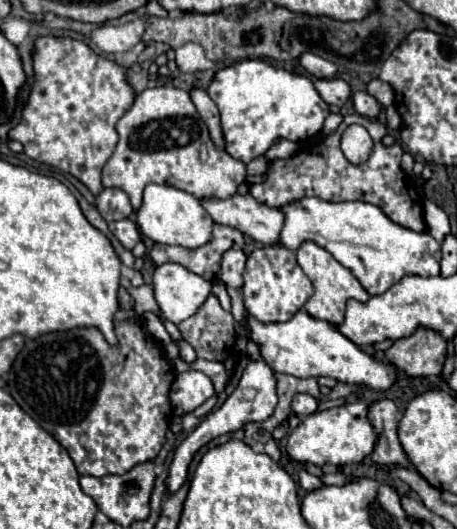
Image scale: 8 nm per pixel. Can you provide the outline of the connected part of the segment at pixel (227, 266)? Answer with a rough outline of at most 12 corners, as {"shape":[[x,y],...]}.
{"shape":[[226,251],[220,279],[232,287],[242,287],[246,265],[244,251]]}

